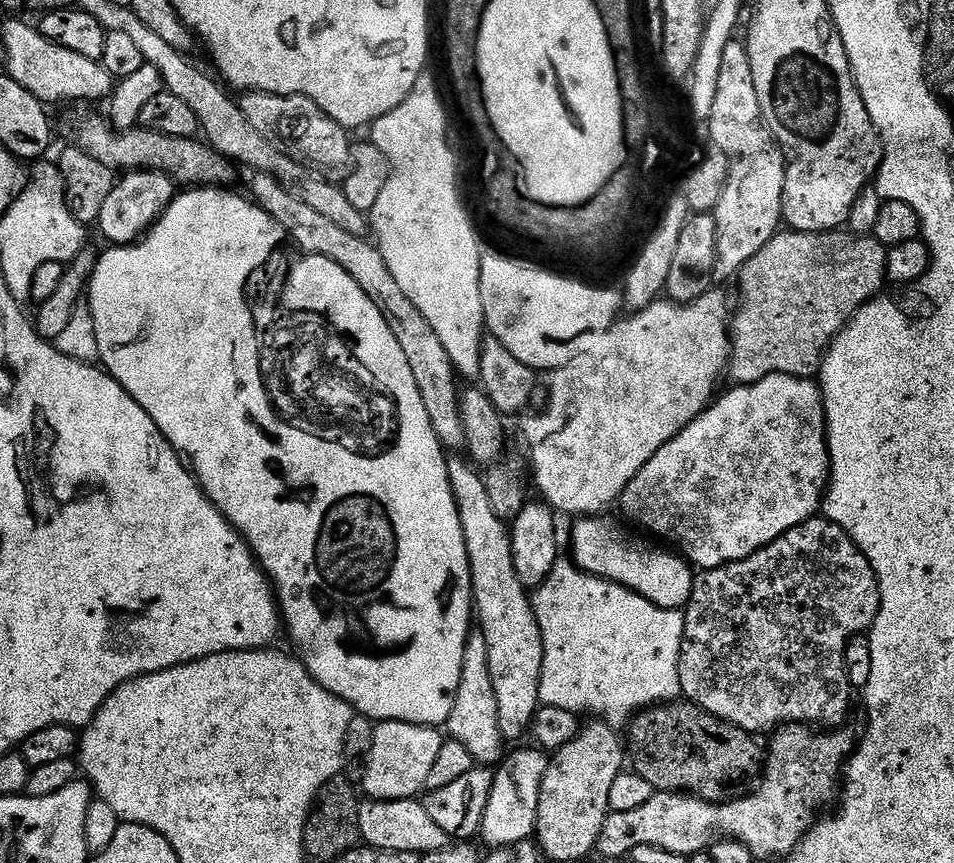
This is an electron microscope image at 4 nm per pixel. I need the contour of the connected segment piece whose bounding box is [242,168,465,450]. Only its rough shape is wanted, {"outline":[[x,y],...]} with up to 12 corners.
{"outline":[[268,174],[247,195],[301,253],[338,262],[398,338],[445,449],[465,447],[462,388],[434,326],[367,235]]}

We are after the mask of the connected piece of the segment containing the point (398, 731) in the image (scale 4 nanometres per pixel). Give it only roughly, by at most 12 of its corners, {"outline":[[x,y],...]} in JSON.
{"outline":[[377,723],[363,795],[411,800],[442,743],[427,724]]}

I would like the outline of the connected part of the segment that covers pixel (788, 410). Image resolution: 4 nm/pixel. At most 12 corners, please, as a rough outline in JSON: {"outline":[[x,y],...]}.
{"outline":[[815,379],[709,404],[618,501],[700,570],[821,511]]}

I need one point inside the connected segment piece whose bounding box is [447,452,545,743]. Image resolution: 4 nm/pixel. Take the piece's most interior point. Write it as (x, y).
(503, 607)

